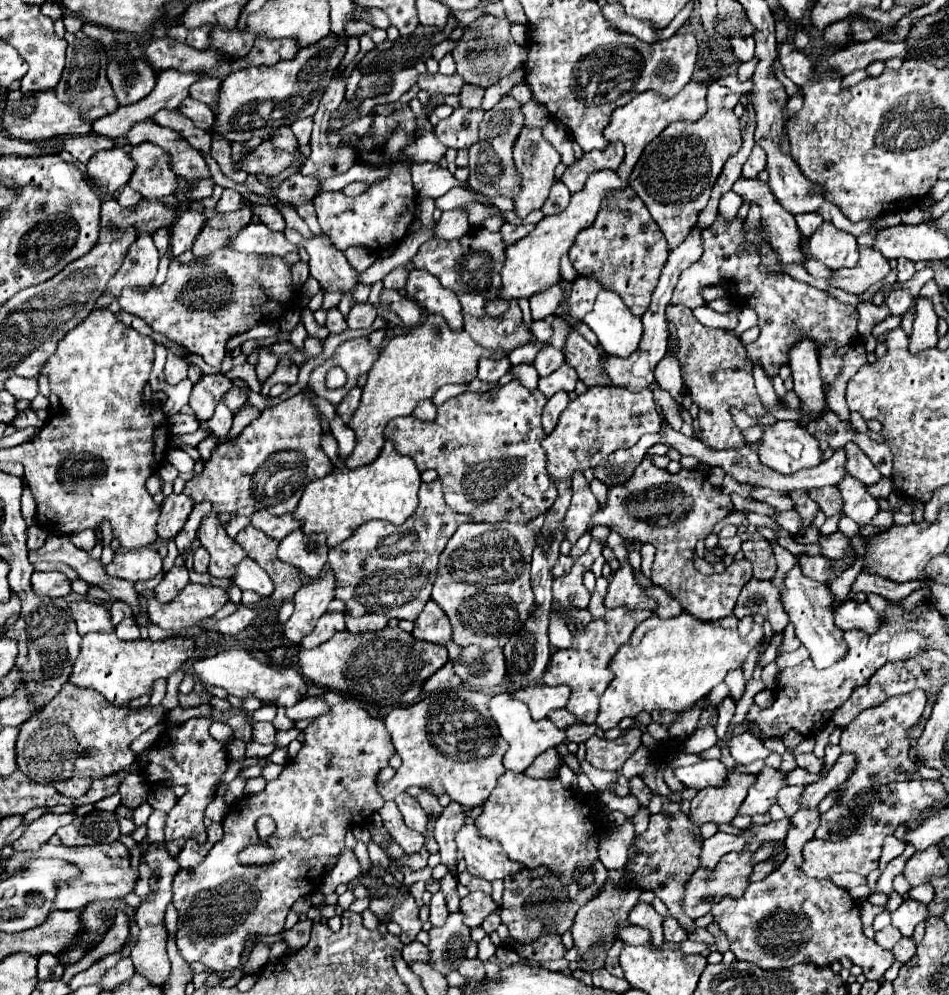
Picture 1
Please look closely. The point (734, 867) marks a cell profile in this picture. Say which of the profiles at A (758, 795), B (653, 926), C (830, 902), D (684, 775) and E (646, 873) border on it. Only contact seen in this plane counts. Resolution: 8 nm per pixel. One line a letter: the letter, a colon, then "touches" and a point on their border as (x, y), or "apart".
A: apart
B: apart
C: touches (731, 896)
D: apart
E: touches (684, 894)

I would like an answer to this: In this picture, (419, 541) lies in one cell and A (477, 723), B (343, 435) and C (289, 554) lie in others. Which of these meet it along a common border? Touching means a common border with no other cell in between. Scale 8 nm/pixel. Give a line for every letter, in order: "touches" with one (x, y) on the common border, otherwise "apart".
A: apart
B: apart
C: touches (327, 558)

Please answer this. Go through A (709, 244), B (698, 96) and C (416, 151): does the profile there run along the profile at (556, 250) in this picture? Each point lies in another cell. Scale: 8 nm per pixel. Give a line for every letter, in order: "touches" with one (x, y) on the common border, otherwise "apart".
A: apart
B: touches (620, 176)
C: apart

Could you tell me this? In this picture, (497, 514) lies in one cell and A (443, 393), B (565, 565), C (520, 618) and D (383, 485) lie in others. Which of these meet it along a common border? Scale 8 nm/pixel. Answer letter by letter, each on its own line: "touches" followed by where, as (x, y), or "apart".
A: touches (452, 397)
B: apart
C: touches (500, 521)
D: touches (404, 454)

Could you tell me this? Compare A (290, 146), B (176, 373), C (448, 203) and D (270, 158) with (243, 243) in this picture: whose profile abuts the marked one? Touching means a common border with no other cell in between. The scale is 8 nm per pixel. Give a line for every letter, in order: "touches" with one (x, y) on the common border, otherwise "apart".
A: apart
B: apart
C: apart
D: apart

